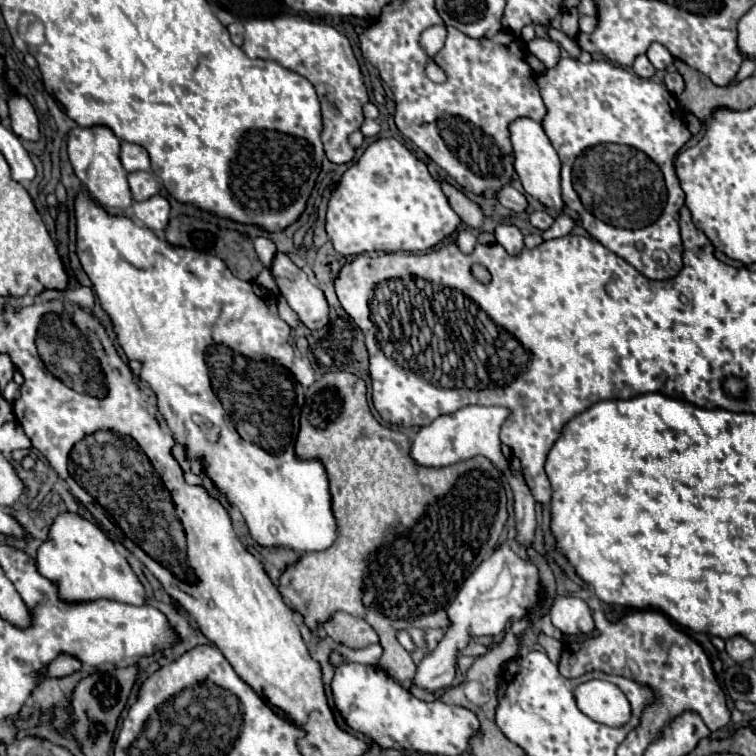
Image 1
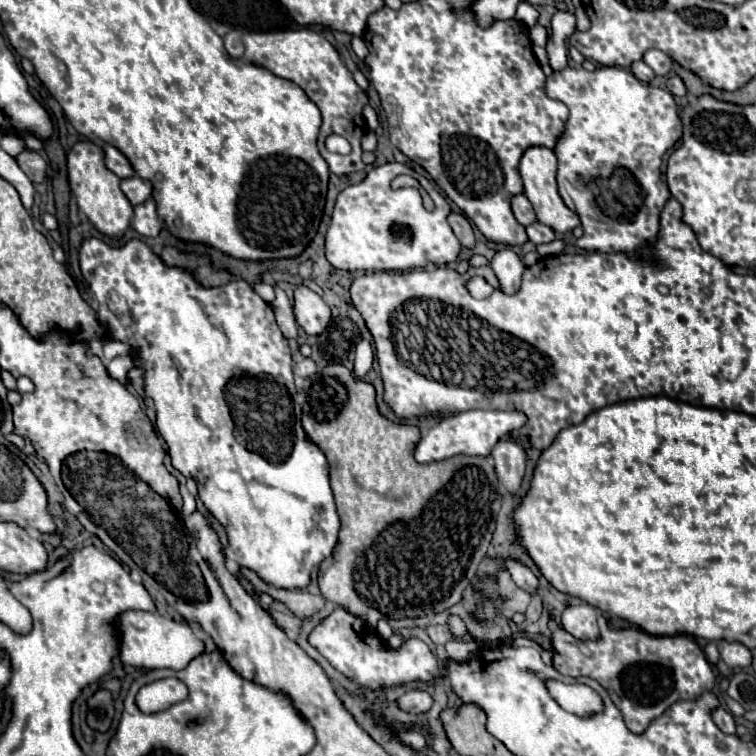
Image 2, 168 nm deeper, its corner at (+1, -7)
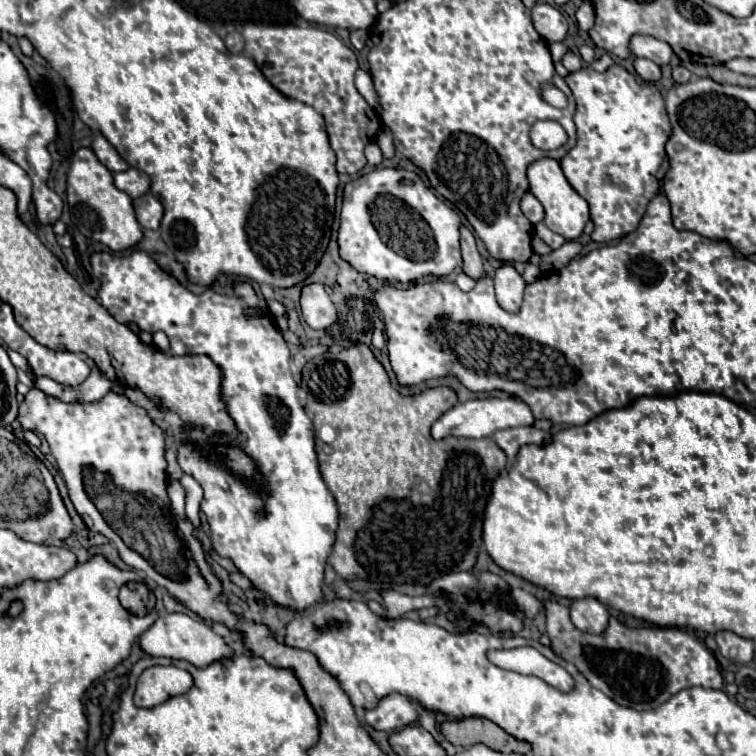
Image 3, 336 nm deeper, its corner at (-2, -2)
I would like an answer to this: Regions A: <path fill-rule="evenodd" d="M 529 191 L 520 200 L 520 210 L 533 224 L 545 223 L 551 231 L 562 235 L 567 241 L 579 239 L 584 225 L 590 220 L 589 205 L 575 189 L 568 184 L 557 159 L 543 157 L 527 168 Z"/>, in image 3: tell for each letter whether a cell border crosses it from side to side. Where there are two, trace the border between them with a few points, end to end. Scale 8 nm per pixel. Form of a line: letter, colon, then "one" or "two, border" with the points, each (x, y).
A: two, border (529, 189), (541, 204), (544, 211), (543, 221)

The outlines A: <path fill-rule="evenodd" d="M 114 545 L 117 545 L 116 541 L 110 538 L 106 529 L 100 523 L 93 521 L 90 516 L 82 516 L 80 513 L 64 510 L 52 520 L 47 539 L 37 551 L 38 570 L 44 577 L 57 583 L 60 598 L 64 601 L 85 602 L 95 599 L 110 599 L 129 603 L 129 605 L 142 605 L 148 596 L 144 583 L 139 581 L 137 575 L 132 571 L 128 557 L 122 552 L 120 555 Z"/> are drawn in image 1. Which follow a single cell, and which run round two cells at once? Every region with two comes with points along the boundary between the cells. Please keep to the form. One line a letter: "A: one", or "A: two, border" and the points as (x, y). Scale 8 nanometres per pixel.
A: one

